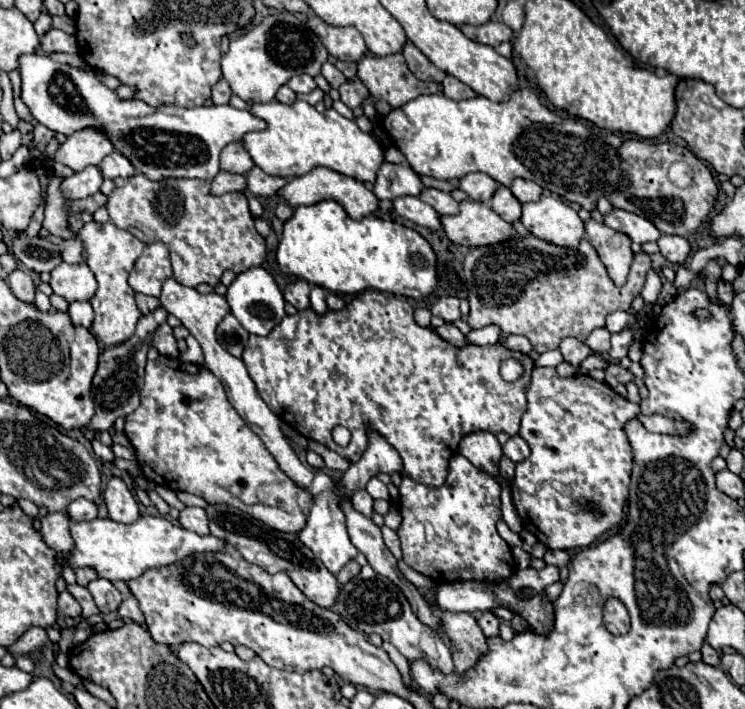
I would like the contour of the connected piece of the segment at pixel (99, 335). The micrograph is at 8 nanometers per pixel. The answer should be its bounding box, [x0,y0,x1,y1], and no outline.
[77,220,143,346]

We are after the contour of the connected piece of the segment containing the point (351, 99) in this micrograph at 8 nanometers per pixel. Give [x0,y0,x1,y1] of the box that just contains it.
[339,78,369,110]

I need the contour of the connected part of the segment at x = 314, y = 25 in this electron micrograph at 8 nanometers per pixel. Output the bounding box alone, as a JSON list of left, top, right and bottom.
[307,16,367,62]

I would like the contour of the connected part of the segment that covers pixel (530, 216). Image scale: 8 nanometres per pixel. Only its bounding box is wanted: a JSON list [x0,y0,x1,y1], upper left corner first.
[521,196,585,248]

